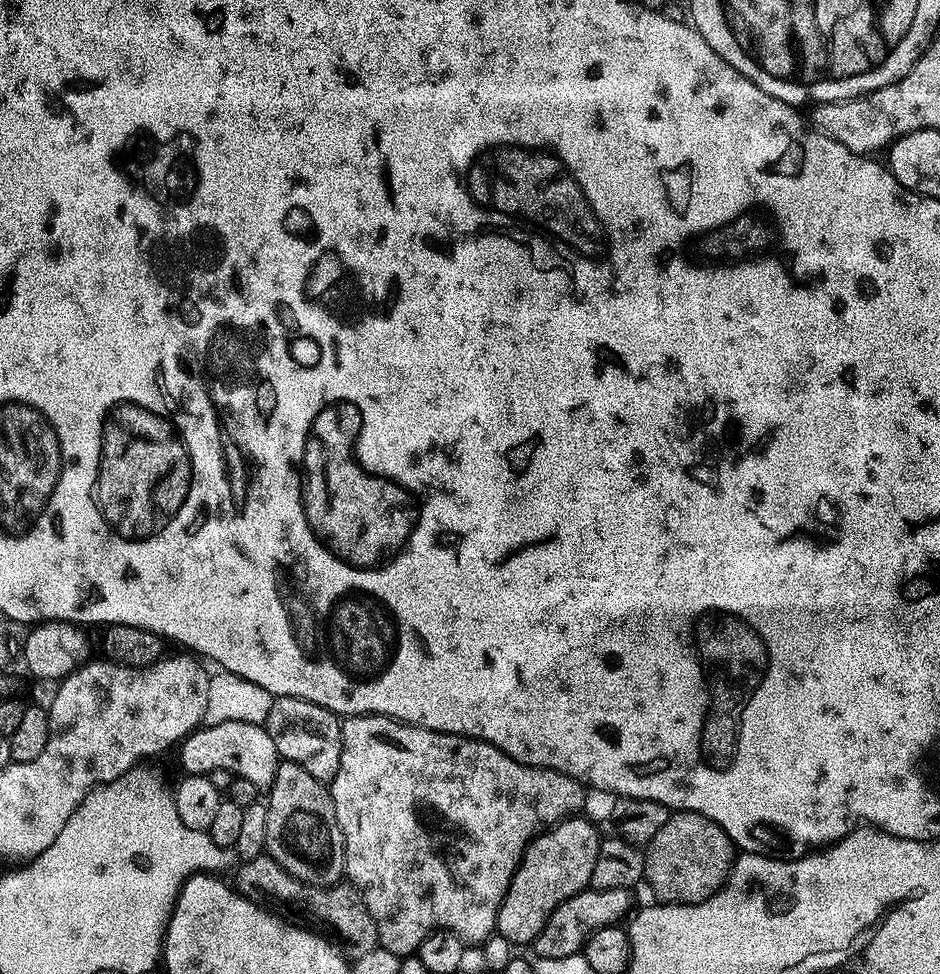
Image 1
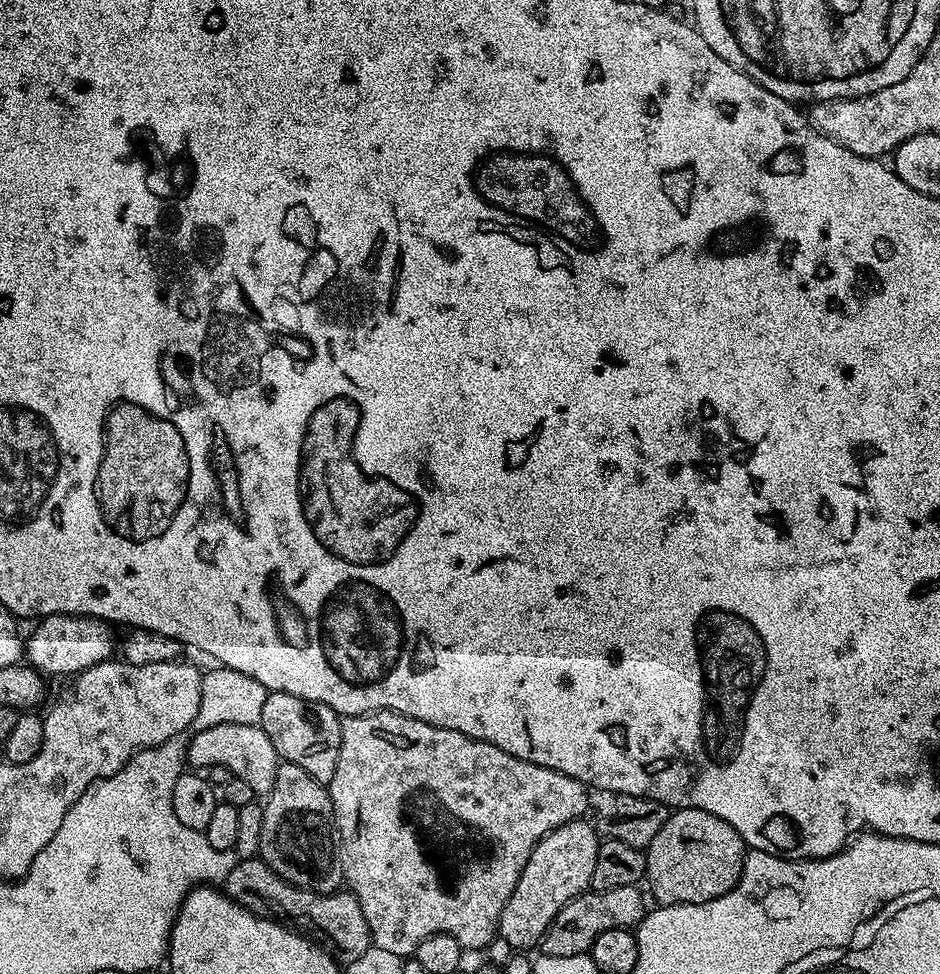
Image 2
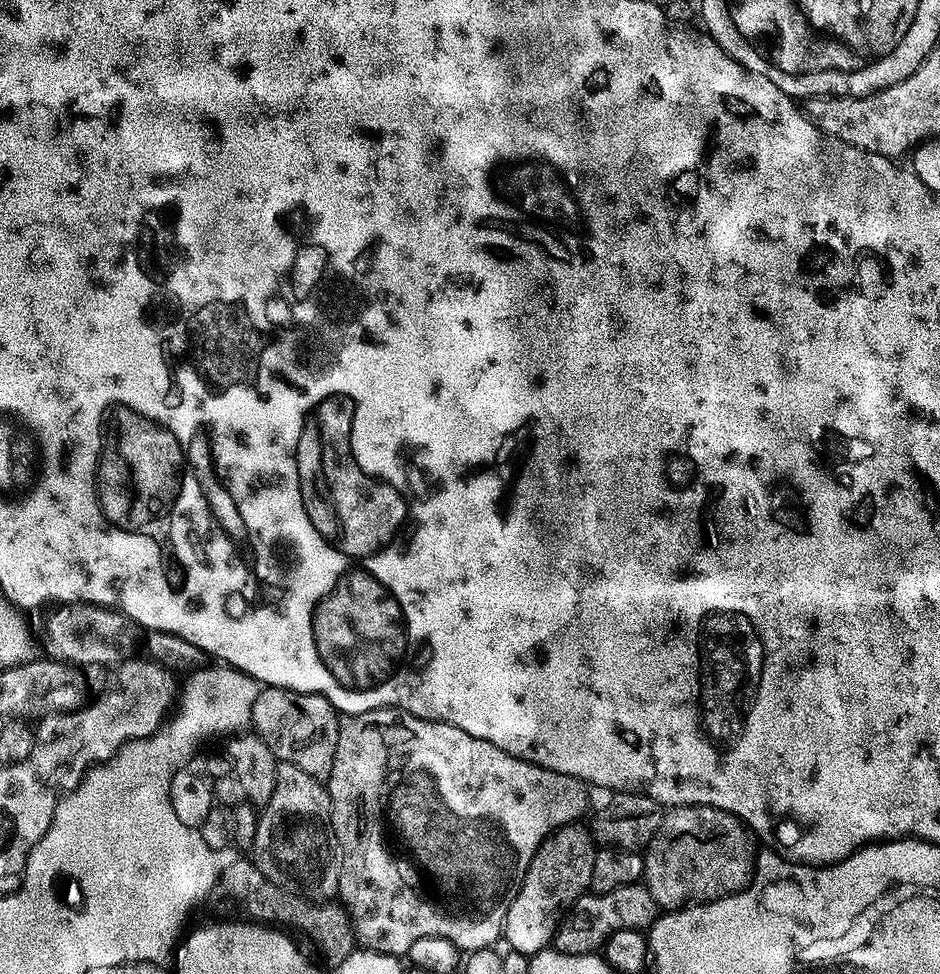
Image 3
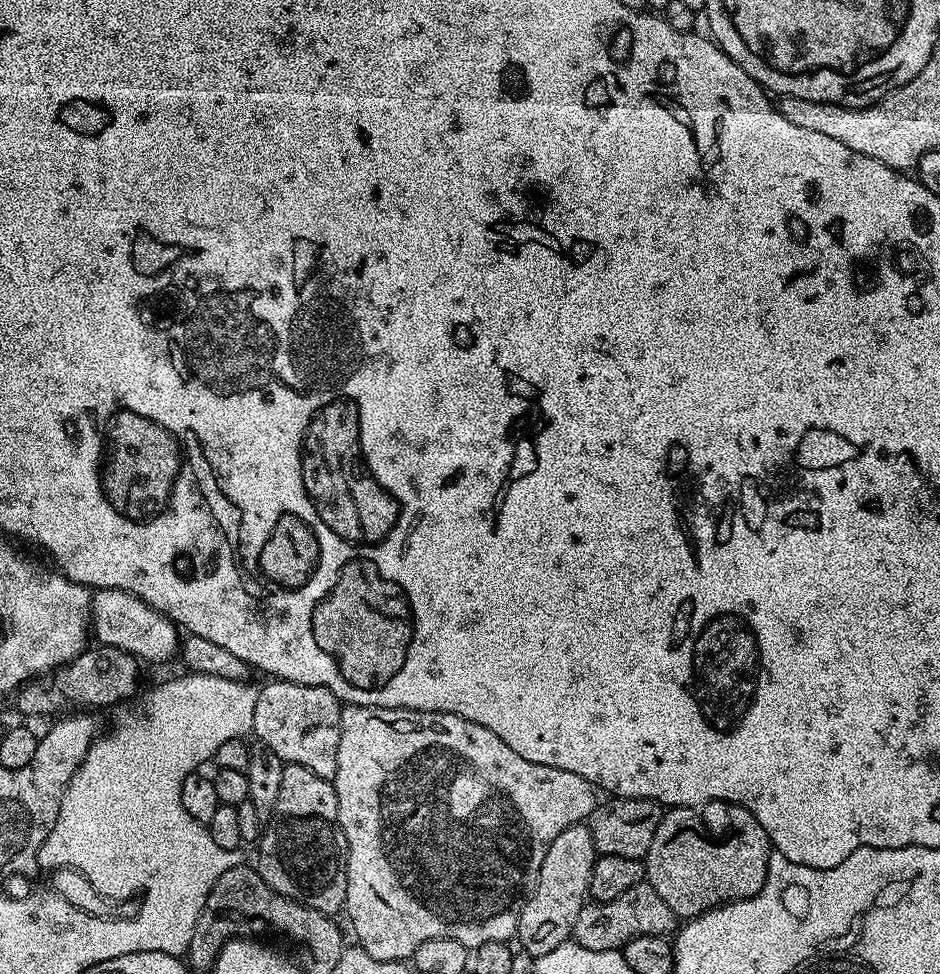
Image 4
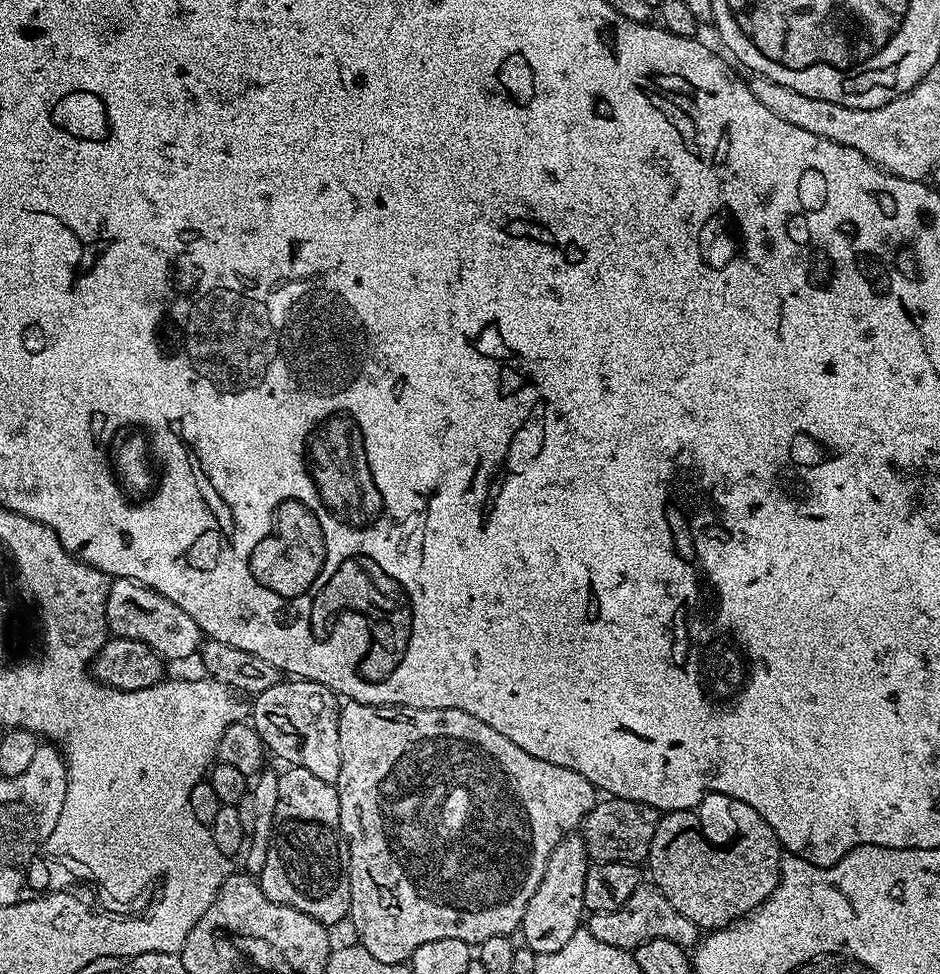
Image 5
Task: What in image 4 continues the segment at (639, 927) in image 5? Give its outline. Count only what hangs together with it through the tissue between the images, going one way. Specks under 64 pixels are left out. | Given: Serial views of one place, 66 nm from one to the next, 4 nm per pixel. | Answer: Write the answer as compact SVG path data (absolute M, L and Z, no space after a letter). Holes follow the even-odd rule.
M646 882L638 886L630 886L626 894L618 894L605 904L589 902L585 904L582 914L578 914L578 922L574 922L571 939L586 950L602 950L615 952L623 949L626 942L635 936L663 936L675 933L678 928L678 917L662 902L658 890Z

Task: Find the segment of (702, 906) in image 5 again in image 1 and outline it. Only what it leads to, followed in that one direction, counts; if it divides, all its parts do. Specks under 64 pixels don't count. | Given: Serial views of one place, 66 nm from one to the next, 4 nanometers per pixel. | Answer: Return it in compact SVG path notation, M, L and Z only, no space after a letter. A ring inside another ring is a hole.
M673 811L668 817L666 826L654 834L654 838L643 849L644 874L646 884L652 887L657 901L666 904L701 904L706 898L714 896L732 872L734 845L732 839L710 818L697 812Z

